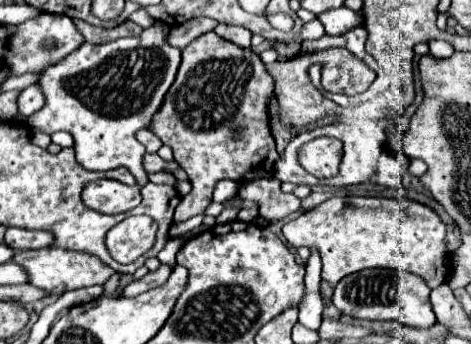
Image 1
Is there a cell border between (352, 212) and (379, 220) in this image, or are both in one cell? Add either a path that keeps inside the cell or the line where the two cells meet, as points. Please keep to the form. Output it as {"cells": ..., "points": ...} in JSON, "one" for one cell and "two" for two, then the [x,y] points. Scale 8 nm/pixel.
{"cells":"one","points":[[366,220]]}

